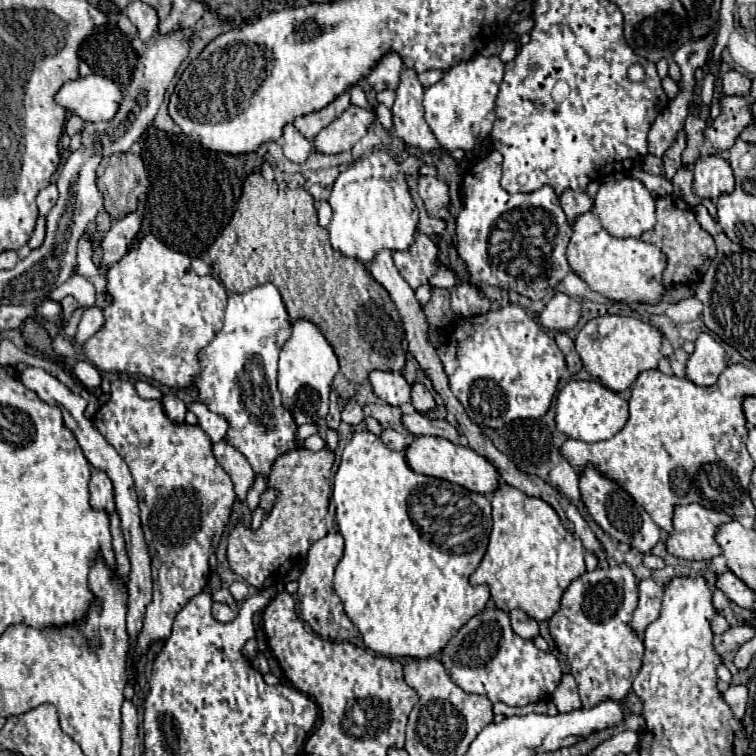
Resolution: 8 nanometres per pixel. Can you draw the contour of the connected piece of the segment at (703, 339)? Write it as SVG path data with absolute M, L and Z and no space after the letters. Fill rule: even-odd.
M700 334L696 340L696 350L686 362L686 376L698 386L712 386L726 368L724 348L710 336Z

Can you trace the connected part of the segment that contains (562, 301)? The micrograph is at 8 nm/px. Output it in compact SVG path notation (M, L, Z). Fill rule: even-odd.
M558 292L542 310L540 322L550 330L568 330L574 328L580 320L580 302Z

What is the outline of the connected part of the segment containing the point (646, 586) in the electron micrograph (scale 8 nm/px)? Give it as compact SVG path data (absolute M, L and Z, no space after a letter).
M646 578L640 582L640 602L634 610L632 628L640 634L646 630L654 618L658 618L658 610L662 608L662 584L658 584L652 578Z

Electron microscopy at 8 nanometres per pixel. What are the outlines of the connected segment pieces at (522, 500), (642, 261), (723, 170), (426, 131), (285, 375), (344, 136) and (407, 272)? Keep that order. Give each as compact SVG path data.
M500 484L492 494L492 534L488 550L470 576L472 584L488 584L492 600L504 612L520 608L536 622L550 620L570 582L586 572L584 546L560 522L550 504Z
M588 212L584 216L576 218L576 224L572 226L572 238L566 250L566 258L570 268L598 294L616 300L616 302L642 302L642 304L658 304L664 298L666 286L662 282L662 274L666 270L666 254L658 250L654 244L648 244L640 238L614 238L610 236L602 224L598 222L598 216L594 212Z
M710 154L700 156L692 168L694 172L694 192L700 198L716 200L722 194L730 194L734 190L734 174L722 156Z
M410 68L404 70L400 86L396 90L396 102L392 106L394 136L398 136L408 148L420 148L422 152L440 152L442 146L424 120L422 96L424 88L418 82L416 72Z
M300 318L292 324L292 334L280 350L278 390L282 394L282 406L290 410L298 426L316 424L328 414L328 394L334 376L338 374L338 358L316 324Z
M350 104L340 118L336 118L314 138L314 146L322 154L348 152L368 132L372 124L374 124L374 110Z
M416 234L414 242L406 250L392 254L394 264L402 278L416 290L420 284L428 284L428 278L436 274L438 246L424 234Z

